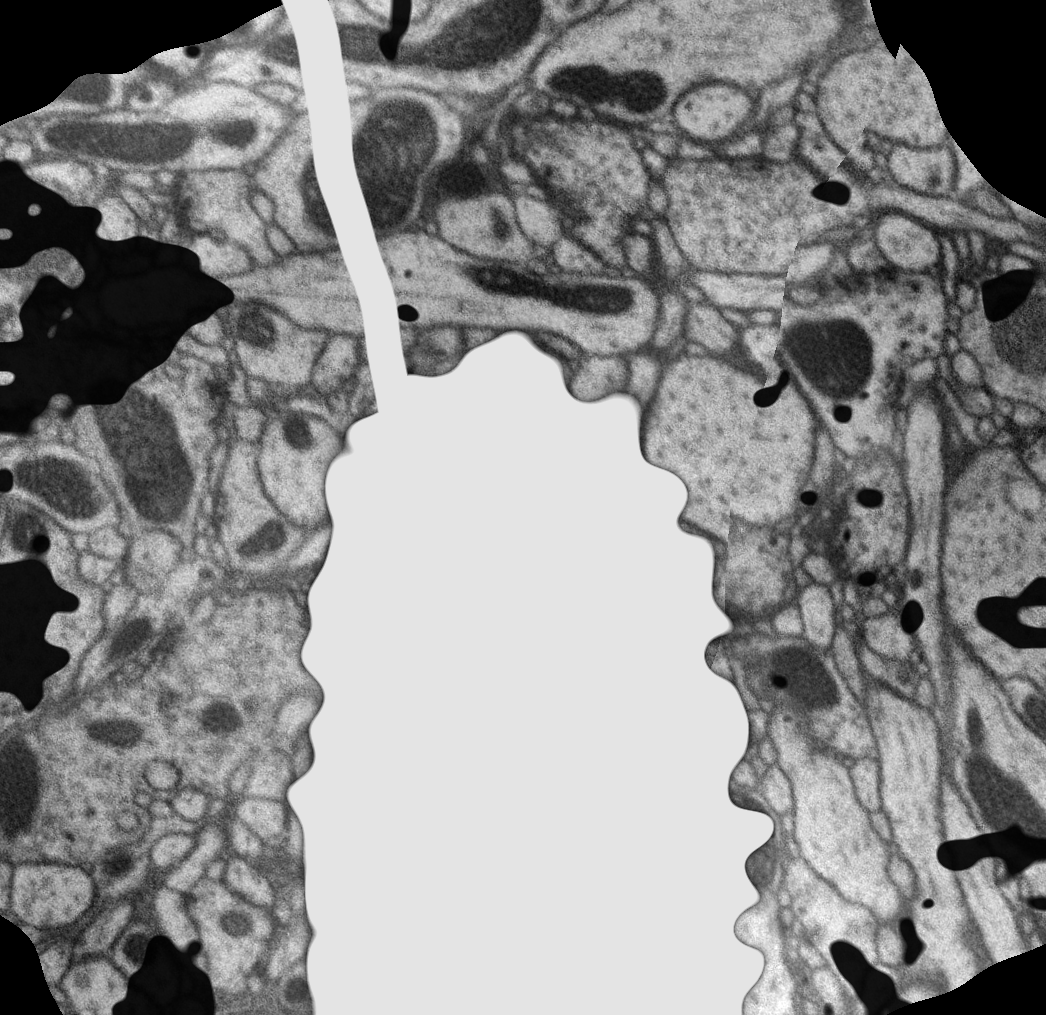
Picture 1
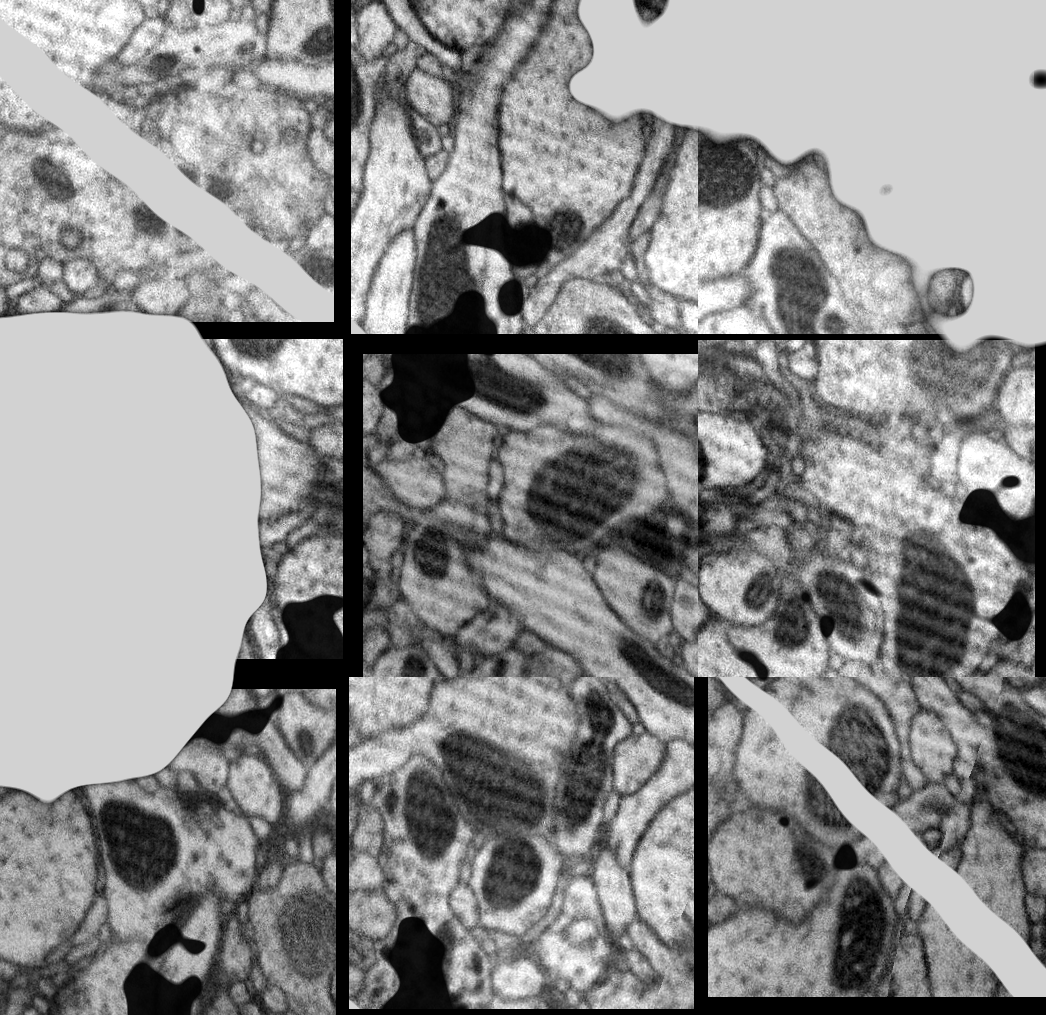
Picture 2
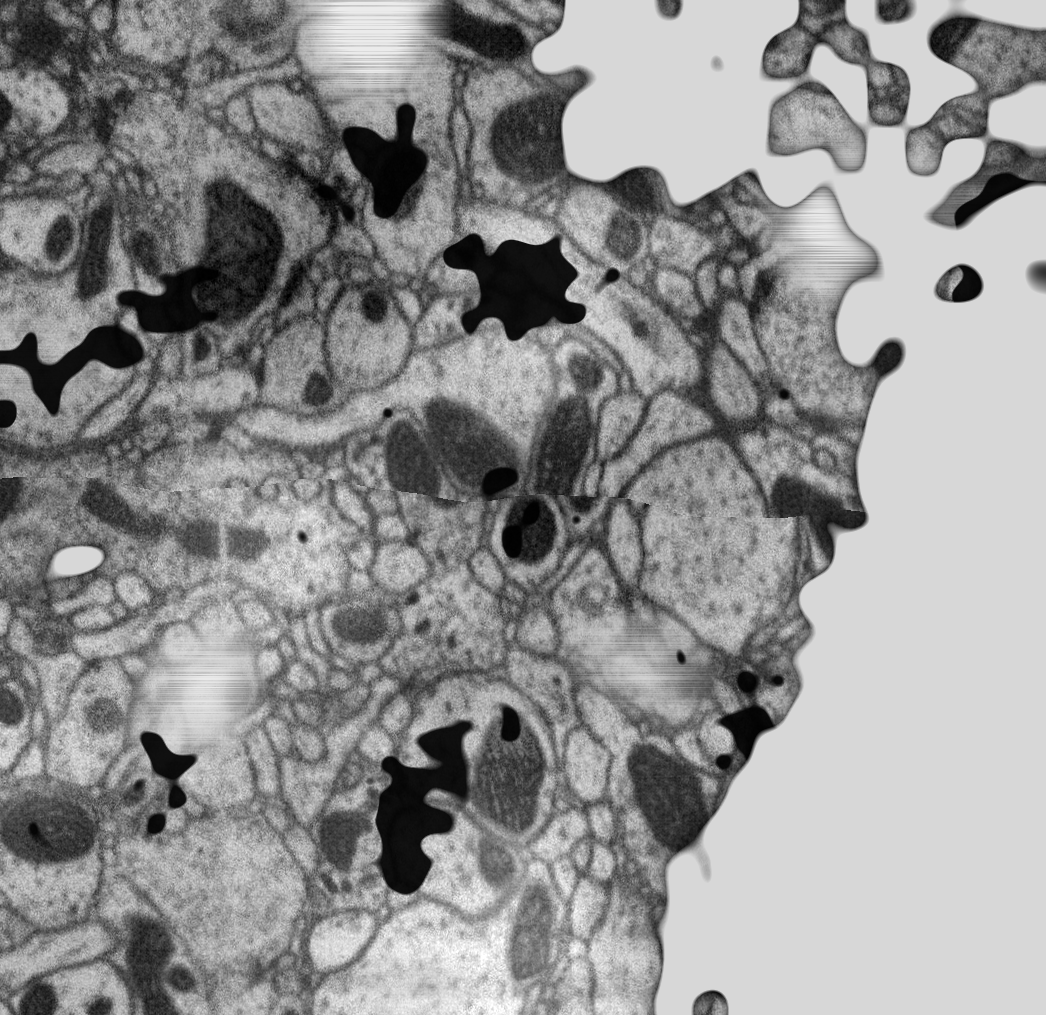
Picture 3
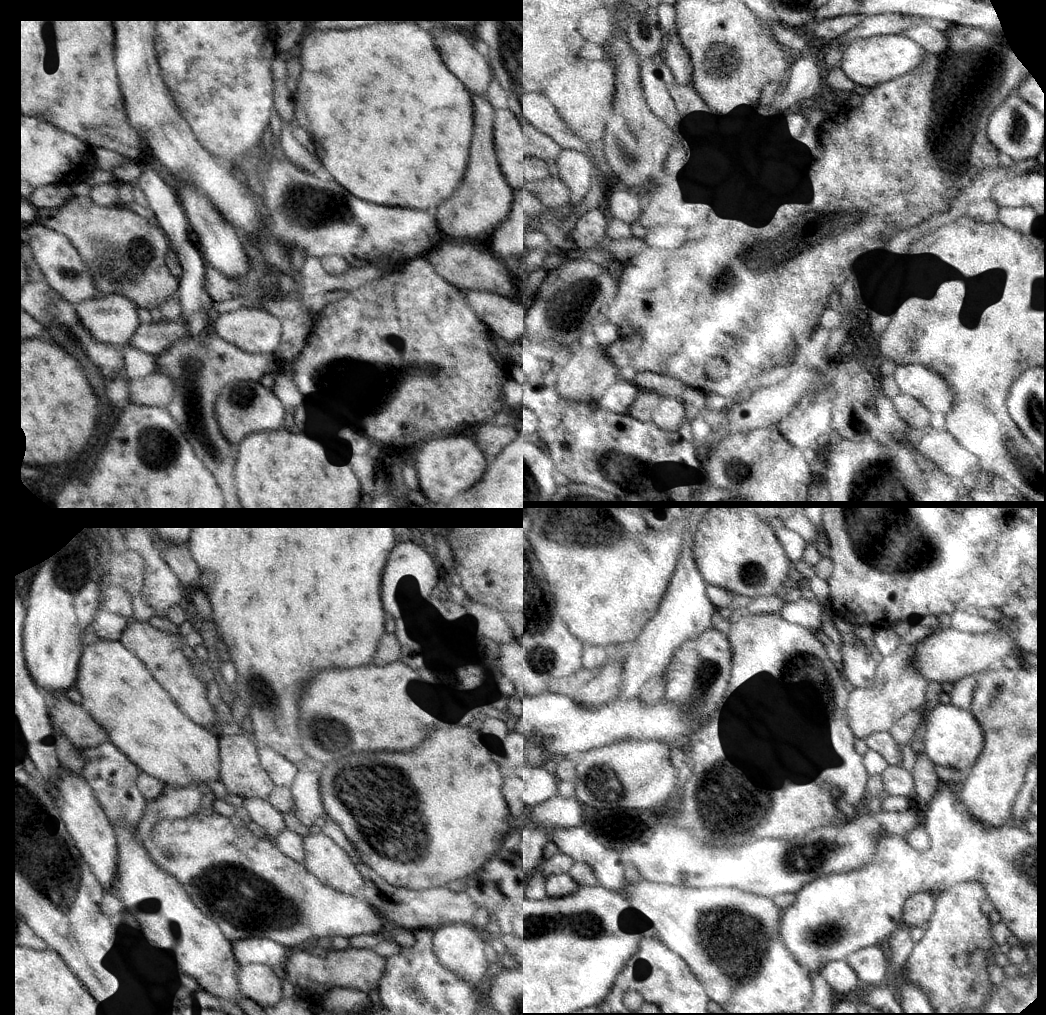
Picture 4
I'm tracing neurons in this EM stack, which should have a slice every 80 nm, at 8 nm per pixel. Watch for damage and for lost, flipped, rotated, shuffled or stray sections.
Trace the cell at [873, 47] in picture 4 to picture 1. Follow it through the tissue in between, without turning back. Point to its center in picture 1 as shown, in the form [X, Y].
[52, 896]

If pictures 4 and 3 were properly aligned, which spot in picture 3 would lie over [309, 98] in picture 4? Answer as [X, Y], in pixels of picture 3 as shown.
[767, 602]

